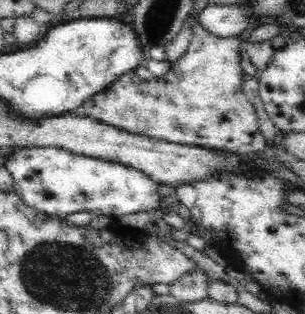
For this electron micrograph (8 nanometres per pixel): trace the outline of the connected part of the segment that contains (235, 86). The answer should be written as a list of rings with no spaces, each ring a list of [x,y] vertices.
[[[194,18],[191,30],[185,54],[171,63],[171,68],[165,76],[143,81],[138,78],[135,71],[126,72],[118,76],[107,88],[86,100],[81,106],[83,116],[131,135],[145,136],[172,144],[228,151],[237,156],[263,150],[267,142],[257,129],[255,109],[243,92],[243,78],[246,73],[241,67],[243,58],[241,46],[246,35],[219,38],[205,29],[197,18]]]

